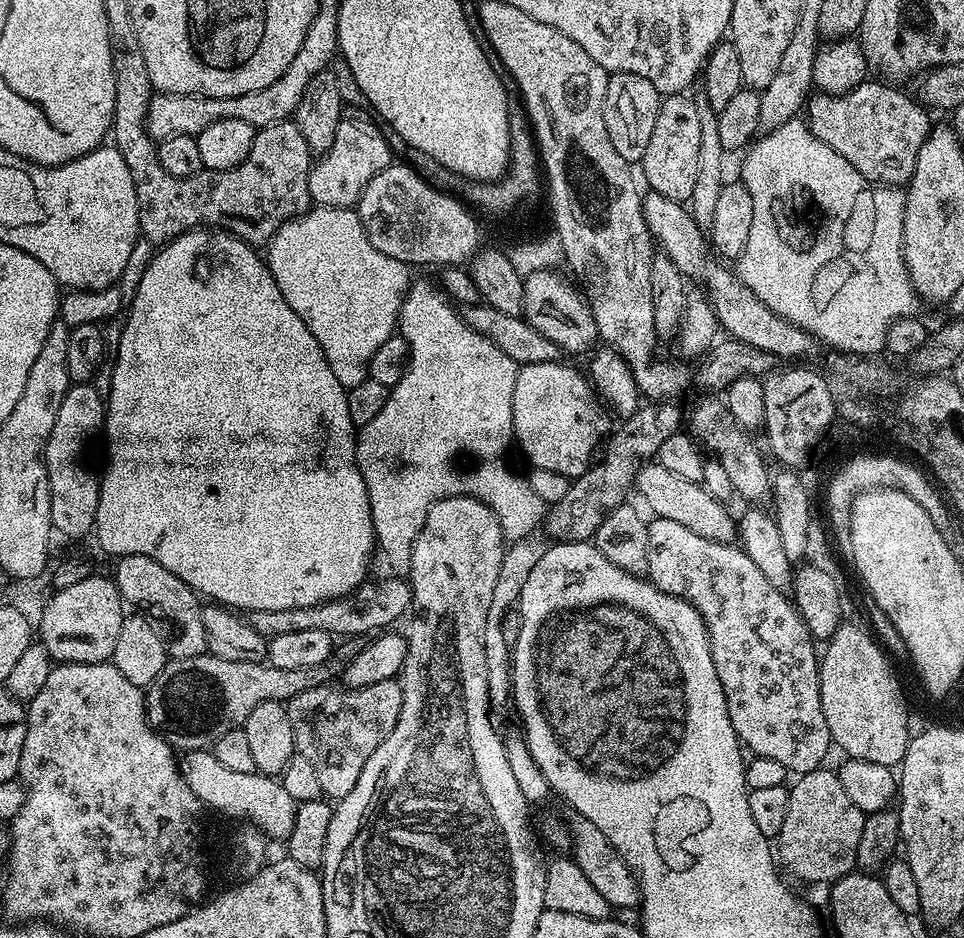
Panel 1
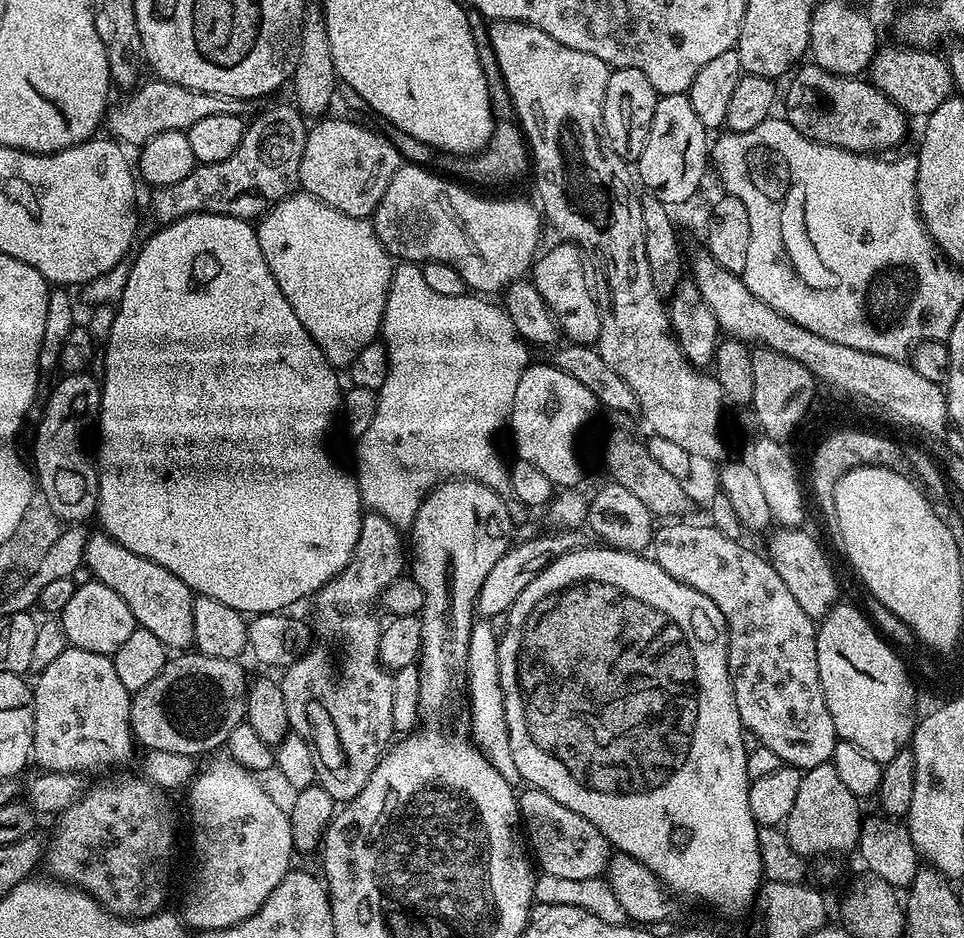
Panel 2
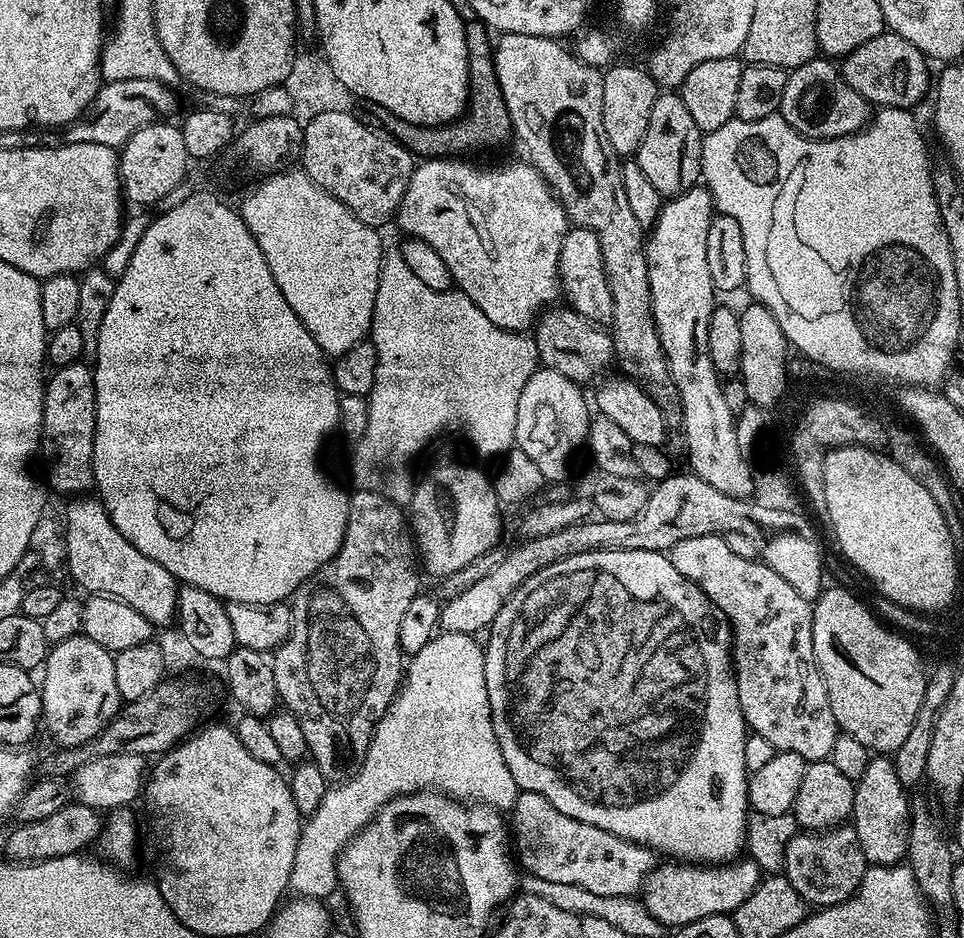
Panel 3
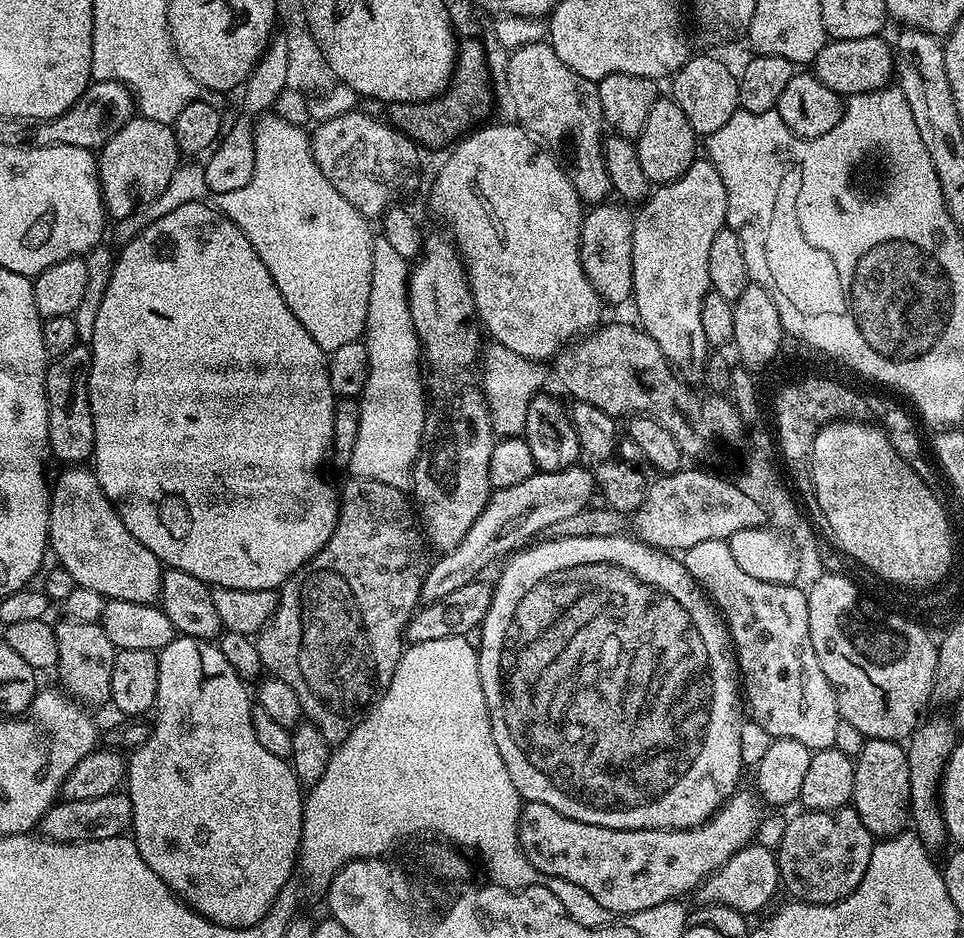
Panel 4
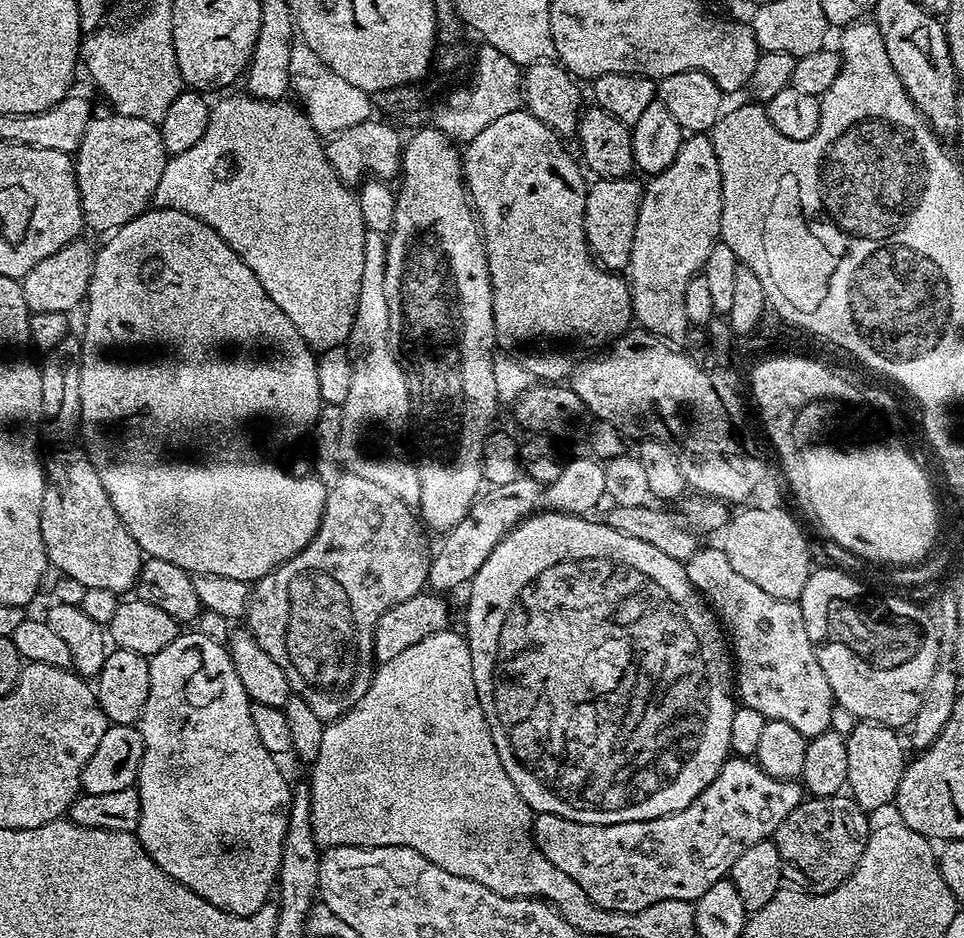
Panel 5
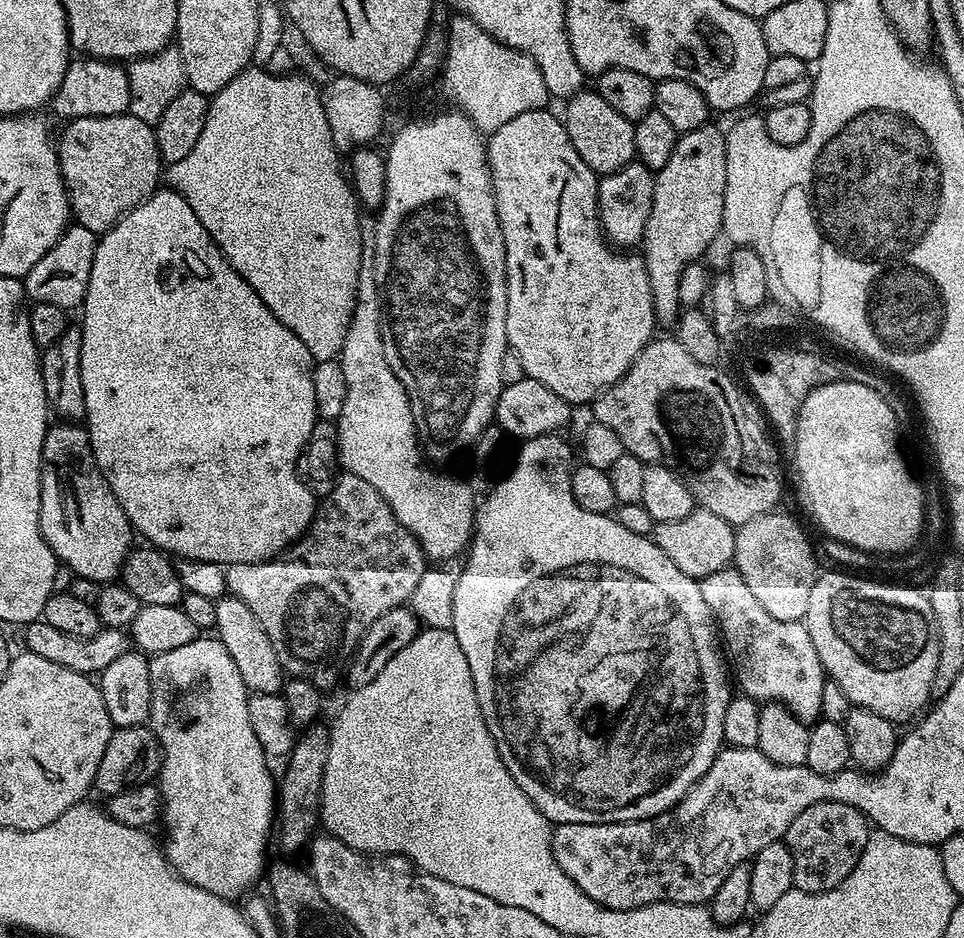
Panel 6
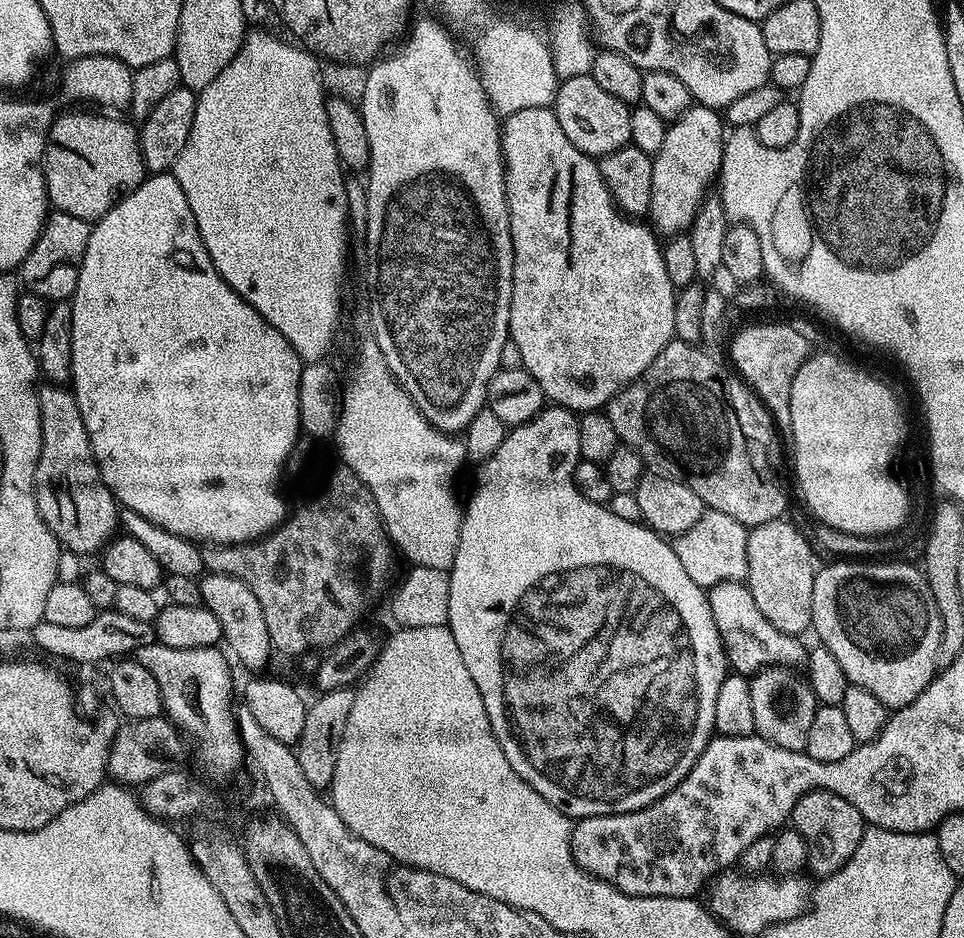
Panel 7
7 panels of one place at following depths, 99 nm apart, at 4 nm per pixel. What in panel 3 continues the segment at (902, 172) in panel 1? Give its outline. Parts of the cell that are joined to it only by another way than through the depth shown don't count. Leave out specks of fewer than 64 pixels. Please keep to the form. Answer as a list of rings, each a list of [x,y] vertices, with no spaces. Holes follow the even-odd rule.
[[[817,58],[788,72],[778,115],[801,136],[810,140],[833,140],[859,132],[870,119],[870,105],[845,82],[841,69],[831,59]]]

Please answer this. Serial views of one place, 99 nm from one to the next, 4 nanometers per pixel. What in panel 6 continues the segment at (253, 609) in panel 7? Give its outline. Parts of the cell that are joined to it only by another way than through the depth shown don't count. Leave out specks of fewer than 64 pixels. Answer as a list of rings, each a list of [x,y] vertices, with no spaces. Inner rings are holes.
[[[225,594],[216,601],[215,635],[226,646],[226,654],[234,658],[234,666],[238,666],[238,674],[242,674],[242,682],[249,693],[277,694],[283,689],[286,673],[280,665],[278,654],[274,654],[274,646],[270,646],[270,638],[266,638],[266,630],[262,630],[262,622],[254,618],[250,606],[234,595]]]

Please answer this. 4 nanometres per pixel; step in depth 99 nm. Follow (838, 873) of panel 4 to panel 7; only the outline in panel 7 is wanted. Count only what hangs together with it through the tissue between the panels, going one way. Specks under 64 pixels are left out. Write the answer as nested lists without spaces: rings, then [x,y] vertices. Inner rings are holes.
[[[829,791],[807,792],[795,803],[794,810],[789,816],[789,821],[791,827],[802,834],[803,840],[807,844],[807,869],[810,872],[812,870],[818,878],[836,873],[853,857],[858,848],[858,843],[864,837],[866,827],[866,821],[858,813],[858,810],[850,802],[847,802],[846,798],[841,798],[838,794],[832,794]]]

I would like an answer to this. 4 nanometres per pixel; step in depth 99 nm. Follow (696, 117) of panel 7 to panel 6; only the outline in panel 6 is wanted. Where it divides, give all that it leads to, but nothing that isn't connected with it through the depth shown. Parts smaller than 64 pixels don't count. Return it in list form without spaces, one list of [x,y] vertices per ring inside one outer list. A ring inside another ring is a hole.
[[[709,122],[698,130],[683,133],[666,166],[655,173],[654,198],[642,241],[644,265],[650,278],[654,314],[661,325],[675,325],[682,311],[678,298],[678,278],[688,264],[697,263],[700,255],[722,232],[724,195],[726,194],[725,133]]]

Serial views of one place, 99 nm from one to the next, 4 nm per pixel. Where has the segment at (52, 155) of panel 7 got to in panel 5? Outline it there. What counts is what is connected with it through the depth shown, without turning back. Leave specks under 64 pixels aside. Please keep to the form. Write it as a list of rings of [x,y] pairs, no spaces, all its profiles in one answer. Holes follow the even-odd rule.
[[[119,114],[112,116],[97,115],[82,134],[80,149],[74,153],[76,181],[80,190],[80,205],[84,210],[84,223],[96,232],[111,234],[117,228],[126,226],[143,212],[149,211],[153,203],[158,182],[162,182],[162,170],[168,165],[170,153],[164,148],[159,127],[151,120],[130,118]]]

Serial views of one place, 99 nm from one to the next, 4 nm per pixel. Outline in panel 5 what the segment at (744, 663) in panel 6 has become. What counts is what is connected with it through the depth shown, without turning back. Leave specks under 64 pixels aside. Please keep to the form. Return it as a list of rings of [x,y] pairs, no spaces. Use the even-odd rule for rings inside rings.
[[[720,546],[701,547],[684,564],[684,569],[692,587],[711,605],[730,633],[734,684],[743,707],[753,708],[765,721],[787,722],[805,738],[829,731],[834,703],[830,682],[826,682],[822,666],[818,666],[799,603],[768,594],[757,583],[738,574]]]

